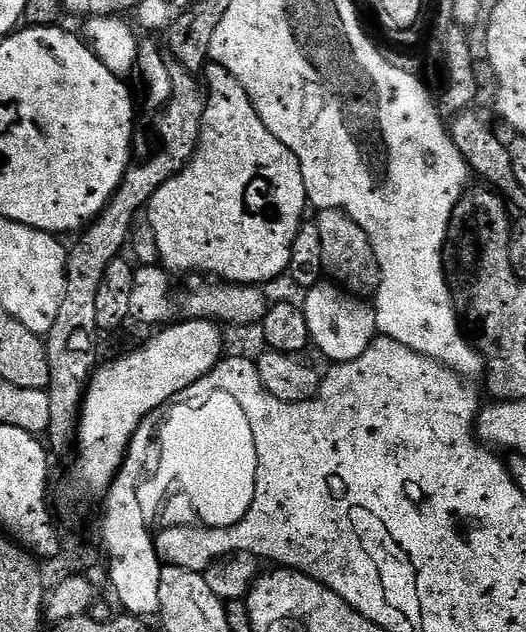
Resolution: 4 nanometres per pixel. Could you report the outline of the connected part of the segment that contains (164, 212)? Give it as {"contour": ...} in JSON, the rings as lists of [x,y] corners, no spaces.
{"contour":[[[216,61],[206,66],[204,76],[202,127],[196,152],[179,174],[150,197],[148,217],[152,232],[156,232],[158,260],[171,275],[211,274],[211,279],[226,284],[262,286],[290,269],[292,240],[308,211],[304,176],[293,152],[268,132],[242,85]]]}

